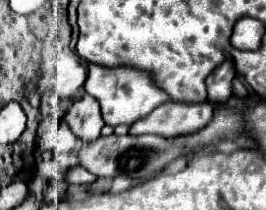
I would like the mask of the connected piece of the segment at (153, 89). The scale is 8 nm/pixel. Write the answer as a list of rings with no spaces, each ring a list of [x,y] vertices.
[[[87,62],[87,80],[85,80],[85,92],[91,94],[101,104],[101,114],[105,124],[117,126],[117,124],[133,124],[139,118],[145,118],[151,110],[157,106],[169,102],[169,94],[165,94],[157,82],[153,80],[151,72],[139,70],[133,66],[101,66]]]

